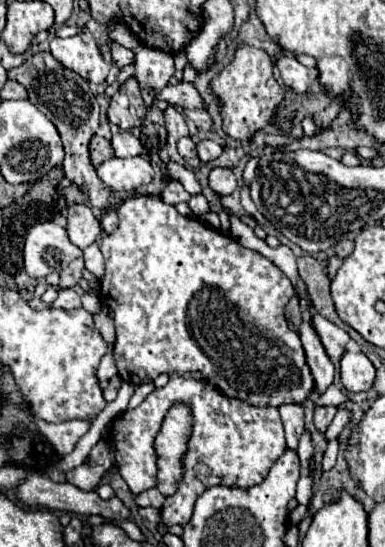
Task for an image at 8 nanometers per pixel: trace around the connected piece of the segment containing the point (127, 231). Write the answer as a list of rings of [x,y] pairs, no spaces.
[[[134,196],[134,198],[124,200],[118,206],[118,218],[120,218],[118,228],[110,236],[104,234],[100,240],[100,250],[102,250],[102,256],[106,260],[106,274],[100,282],[100,294],[102,294],[100,300],[114,314],[116,342],[114,342],[112,352],[114,352],[114,360],[118,366],[118,374],[124,382],[142,384],[142,382],[152,382],[160,374],[172,374],[172,372],[184,374],[184,372],[198,370],[202,374],[202,380],[208,380],[208,384],[216,386],[226,396],[244,400],[252,406],[276,406],[278,408],[280,404],[292,404],[292,400],[296,400],[296,404],[304,404],[306,398],[312,396],[314,380],[312,380],[312,372],[306,364],[304,348],[300,344],[298,334],[288,328],[286,318],[284,318],[284,306],[294,296],[294,288],[292,288],[292,282],[284,276],[284,272],[276,264],[272,264],[268,258],[260,256],[258,252],[244,248],[234,238],[224,236],[218,230],[198,222],[196,218],[180,216],[174,206],[164,204],[158,196],[154,196],[154,198],[152,196]]]

